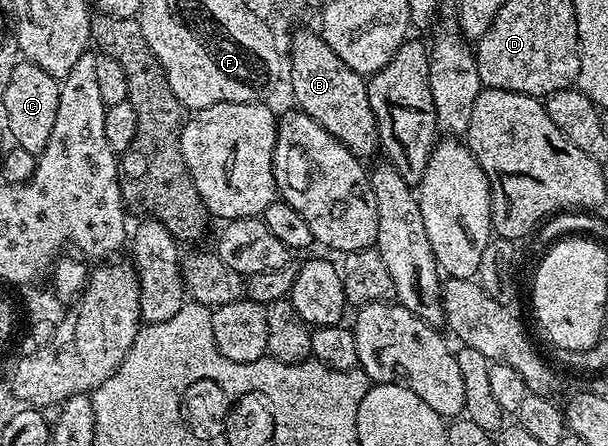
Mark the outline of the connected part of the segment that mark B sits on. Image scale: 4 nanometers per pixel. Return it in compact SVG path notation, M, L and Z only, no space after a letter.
M302 28L295 31L291 38L290 51L288 53L288 80L290 76L290 92L294 95L297 111L308 114L332 138L339 142L359 158L367 158L380 148L378 138L378 123L372 114L372 106L368 106L368 90L366 80L352 66L345 64L324 42L324 38L317 31L309 32Z

